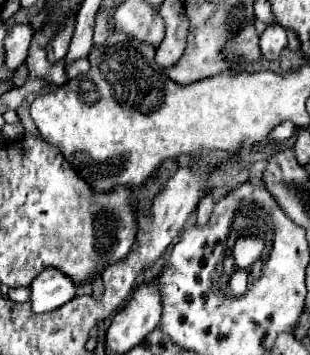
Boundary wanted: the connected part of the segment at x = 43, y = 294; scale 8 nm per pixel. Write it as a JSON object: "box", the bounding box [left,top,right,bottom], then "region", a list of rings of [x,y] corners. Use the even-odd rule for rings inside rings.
{"box":[30,270,76,312],"region":[[[44,270],[30,284],[32,312],[52,312],[76,296],[76,286],[70,278],[64,278],[60,270]]]}

